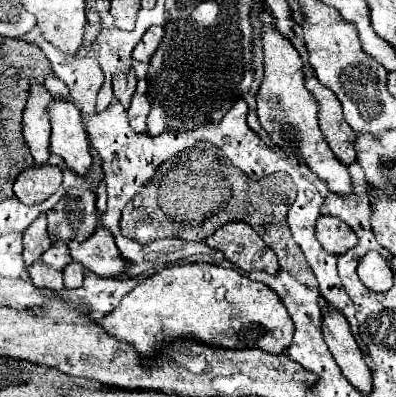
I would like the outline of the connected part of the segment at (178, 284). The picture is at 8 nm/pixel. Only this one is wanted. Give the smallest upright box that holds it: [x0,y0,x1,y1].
[96,264,294,364]

